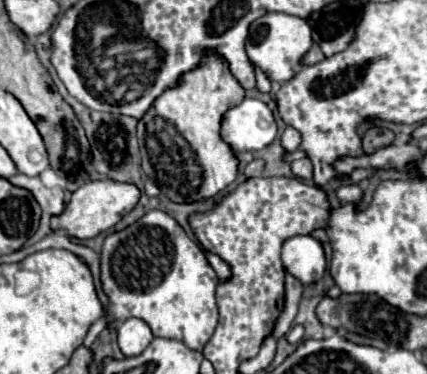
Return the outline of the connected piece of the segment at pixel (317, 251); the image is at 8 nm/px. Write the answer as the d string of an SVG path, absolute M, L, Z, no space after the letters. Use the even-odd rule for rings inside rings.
M296 235L282 245L284 269L300 283L310 285L322 279L326 271L326 257L320 241L310 235Z

